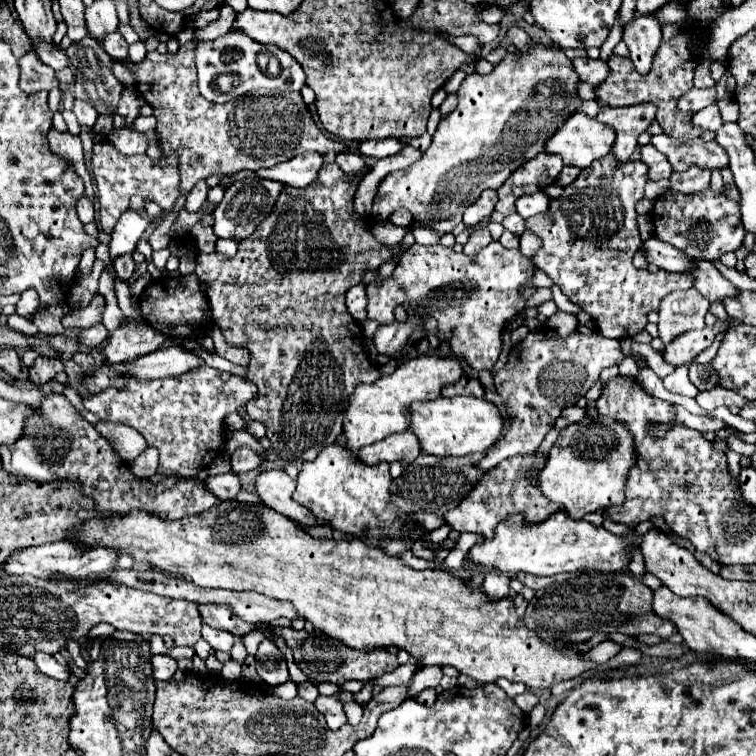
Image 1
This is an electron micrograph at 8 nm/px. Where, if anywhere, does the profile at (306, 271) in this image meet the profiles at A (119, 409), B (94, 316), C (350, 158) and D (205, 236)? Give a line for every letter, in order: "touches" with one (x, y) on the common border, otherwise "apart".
A: touches (255, 388)
B: apart
C: touches (349, 173)
D: touches (206, 252)

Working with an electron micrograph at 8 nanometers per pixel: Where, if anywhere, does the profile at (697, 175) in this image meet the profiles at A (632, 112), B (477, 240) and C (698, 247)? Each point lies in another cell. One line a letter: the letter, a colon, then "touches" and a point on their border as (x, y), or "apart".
A: apart
B: apart
C: touches (688, 196)

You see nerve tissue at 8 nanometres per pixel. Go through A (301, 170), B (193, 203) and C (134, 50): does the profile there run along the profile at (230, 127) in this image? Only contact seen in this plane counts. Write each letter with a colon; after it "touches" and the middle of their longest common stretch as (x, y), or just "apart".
A: touches (290, 159)
B: touches (195, 185)
C: touches (139, 62)

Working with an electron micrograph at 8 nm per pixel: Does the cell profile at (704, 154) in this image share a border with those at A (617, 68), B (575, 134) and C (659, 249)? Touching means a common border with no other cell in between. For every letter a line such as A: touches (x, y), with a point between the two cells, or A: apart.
A: touches (675, 140)
B: apart
C: apart

